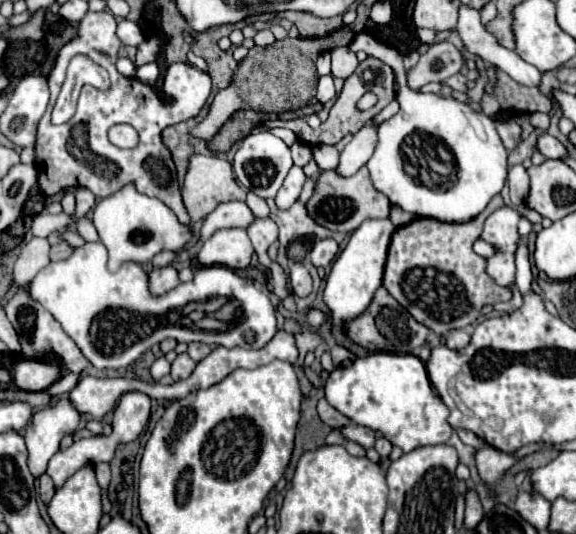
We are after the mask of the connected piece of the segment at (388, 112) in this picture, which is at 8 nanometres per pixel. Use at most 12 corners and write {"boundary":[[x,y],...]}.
{"boundary":[[394,99],[378,115],[372,117],[372,125],[394,117],[398,113],[398,101]]}

